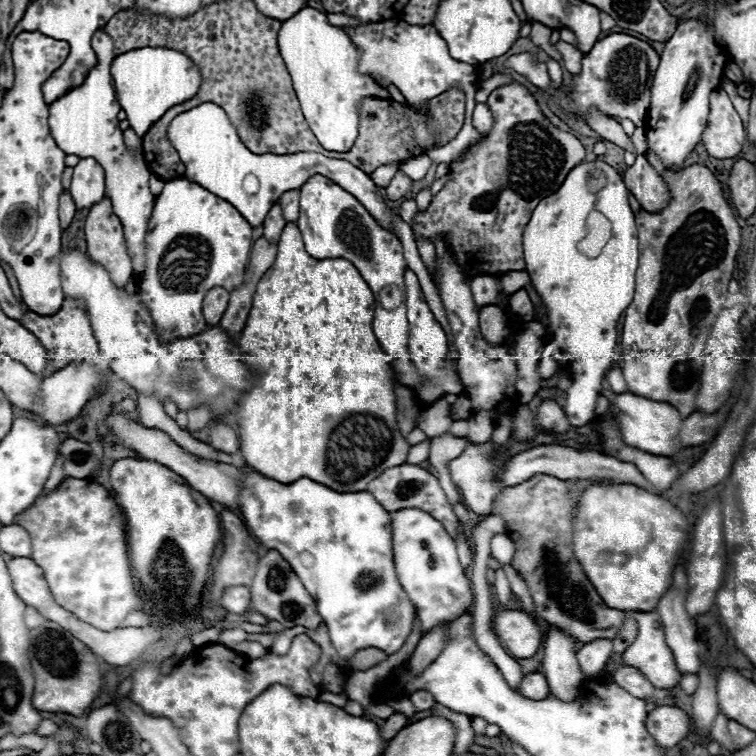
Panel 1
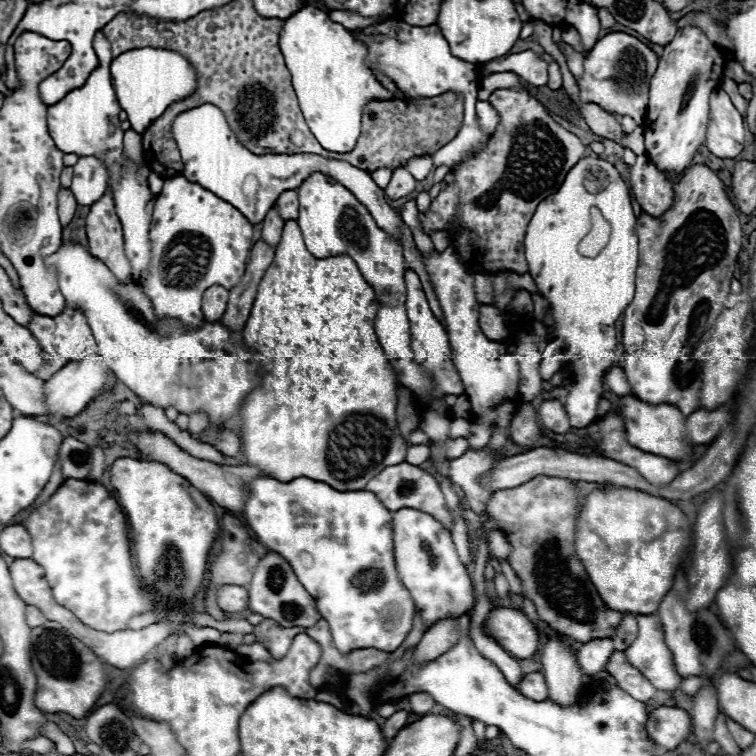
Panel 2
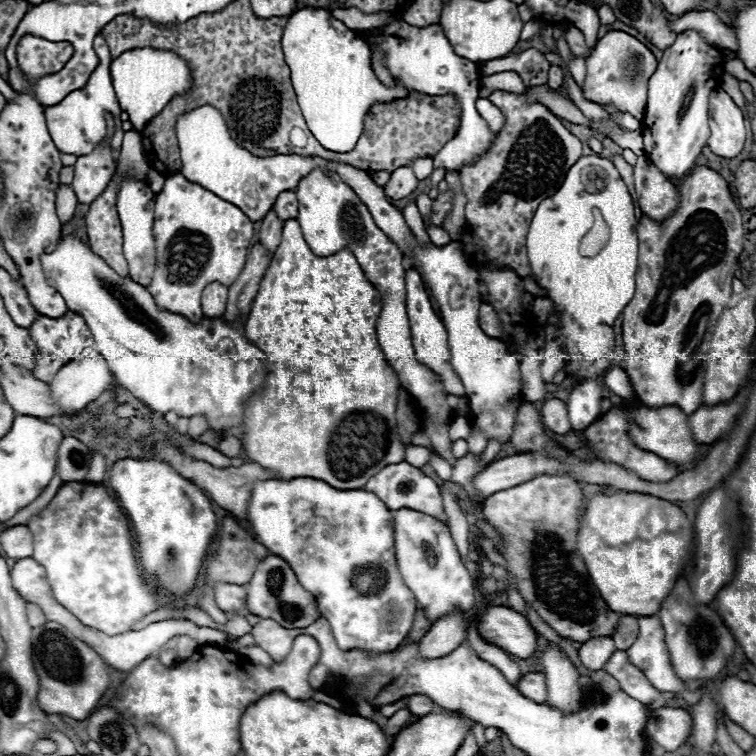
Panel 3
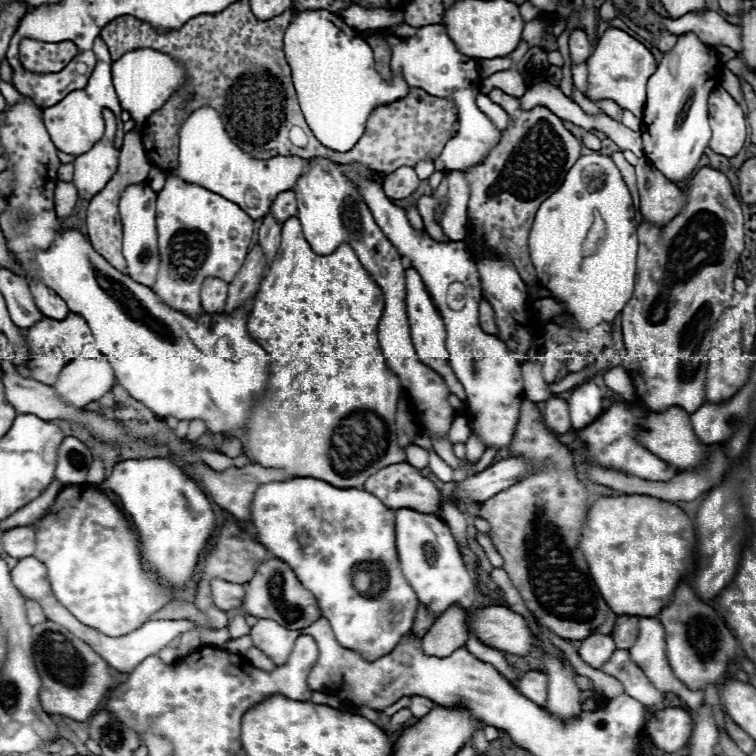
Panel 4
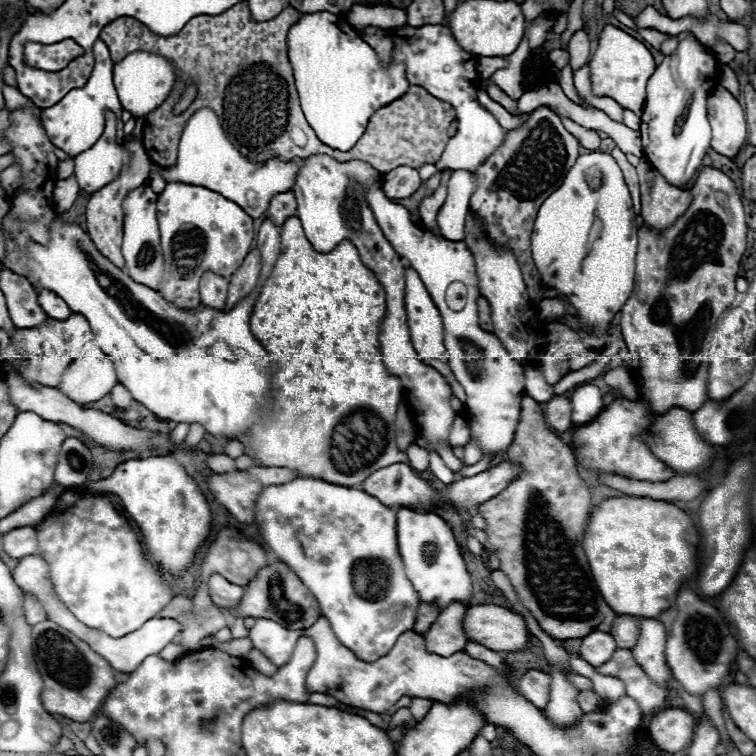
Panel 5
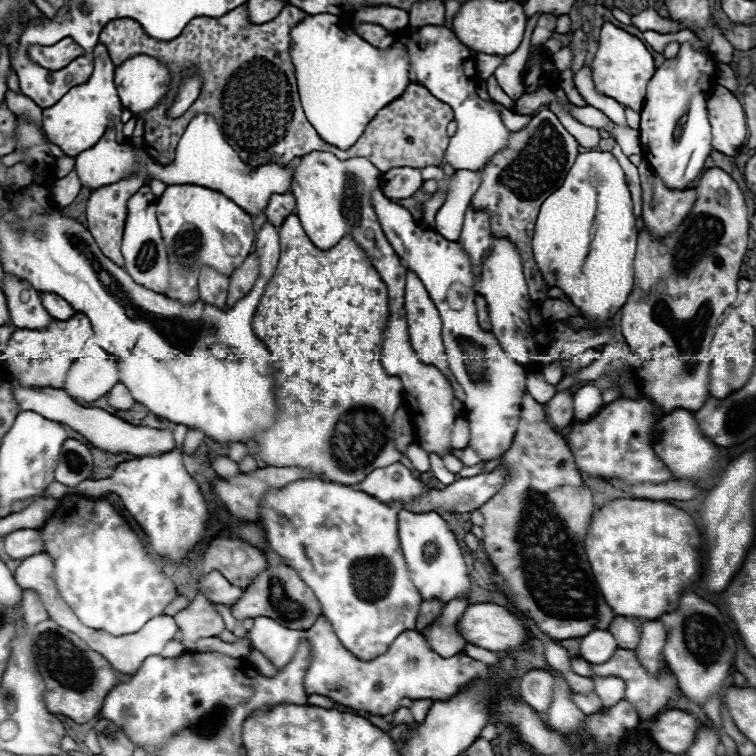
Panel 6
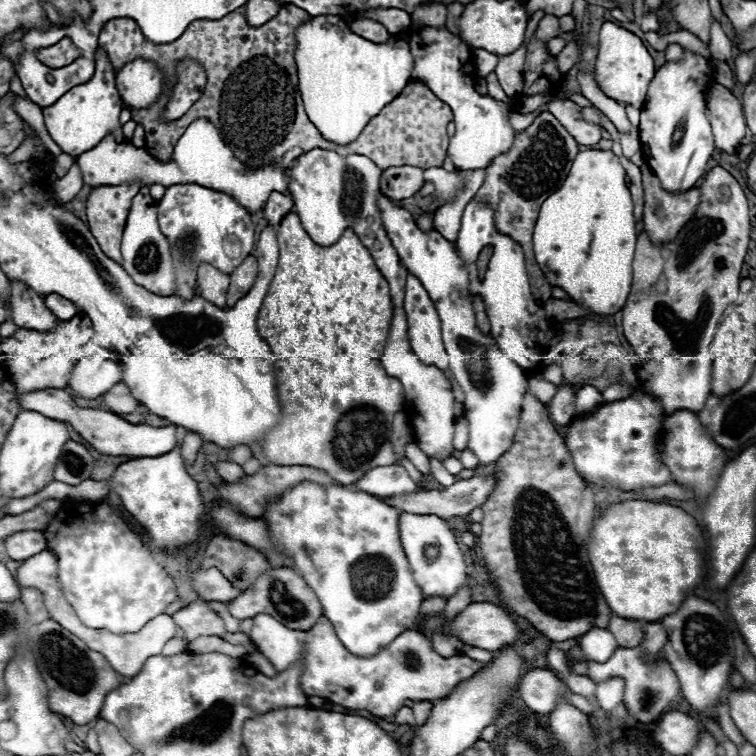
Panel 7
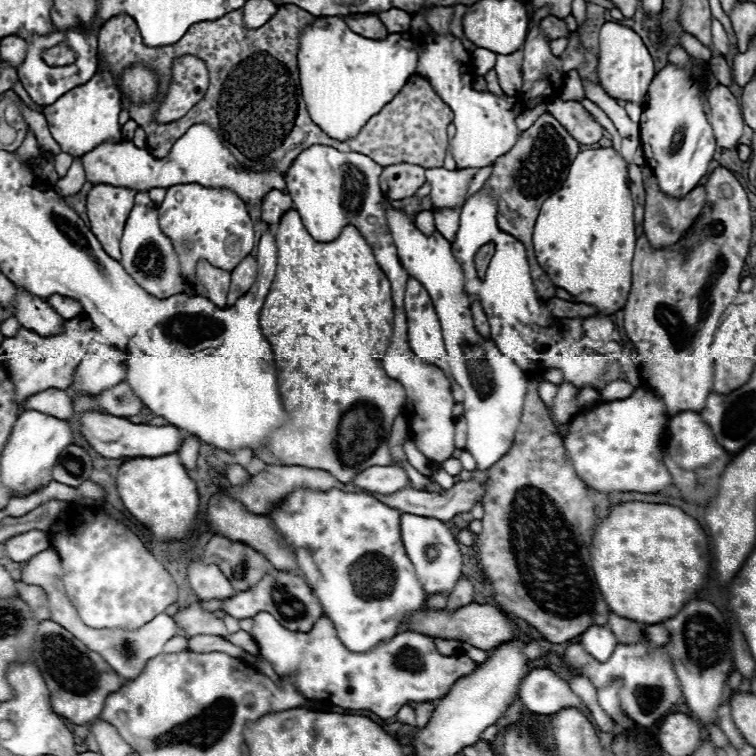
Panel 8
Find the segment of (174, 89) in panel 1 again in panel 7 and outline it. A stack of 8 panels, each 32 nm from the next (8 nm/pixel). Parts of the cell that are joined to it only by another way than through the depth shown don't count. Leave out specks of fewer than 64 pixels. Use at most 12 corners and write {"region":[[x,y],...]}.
{"region":[[138,58],[116,74],[128,106],[144,108],[162,94],[164,74]]}

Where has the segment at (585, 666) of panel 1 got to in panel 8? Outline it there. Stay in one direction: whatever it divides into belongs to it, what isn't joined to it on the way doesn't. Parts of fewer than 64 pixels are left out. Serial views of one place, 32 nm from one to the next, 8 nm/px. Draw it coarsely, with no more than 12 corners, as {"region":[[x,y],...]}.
{"region":[[590,626],[580,636],[590,656],[604,662],[618,640],[608,626]]}

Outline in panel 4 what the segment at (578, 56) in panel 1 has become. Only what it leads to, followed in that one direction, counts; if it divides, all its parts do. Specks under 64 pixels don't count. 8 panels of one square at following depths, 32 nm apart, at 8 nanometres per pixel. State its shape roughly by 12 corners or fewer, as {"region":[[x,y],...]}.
{"region":[[572,66],[574,86],[586,96],[588,68]]}

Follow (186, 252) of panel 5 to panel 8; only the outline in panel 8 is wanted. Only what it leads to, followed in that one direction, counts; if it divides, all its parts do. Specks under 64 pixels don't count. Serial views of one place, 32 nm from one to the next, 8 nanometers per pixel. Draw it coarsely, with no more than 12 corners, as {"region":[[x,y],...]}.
{"region":[[172,186],[158,214],[186,296],[200,258],[232,270],[254,246],[234,190]]}

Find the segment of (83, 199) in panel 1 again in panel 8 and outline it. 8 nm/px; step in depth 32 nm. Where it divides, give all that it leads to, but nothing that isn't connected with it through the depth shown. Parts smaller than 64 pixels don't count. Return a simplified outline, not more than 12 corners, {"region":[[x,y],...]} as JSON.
{"region":[[192,126],[166,158],[132,142],[82,156],[86,180],[136,192],[202,184],[260,206],[284,190],[248,174],[210,126]]}

